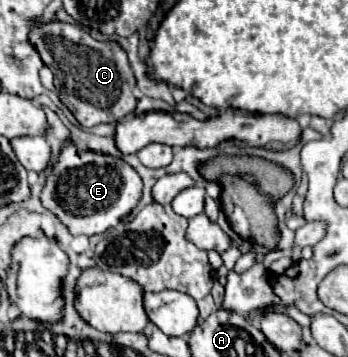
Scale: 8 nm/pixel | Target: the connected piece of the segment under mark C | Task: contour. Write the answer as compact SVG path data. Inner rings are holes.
M38 21L38 25L34 25L34 29L30 31L30 43L38 49L44 65L48 65L54 73L54 85L56 89L60 89L58 97L60 101L72 111L72 115L78 119L80 125L84 127L94 127L100 123L112 123L112 121L120 121L126 115L134 113L136 109L136 97L132 93L136 81L134 81L134 73L130 69L128 57L124 53L124 49L114 43L114 41L96 41L88 31L80 29L78 25L72 23L64 23L64 21Z

